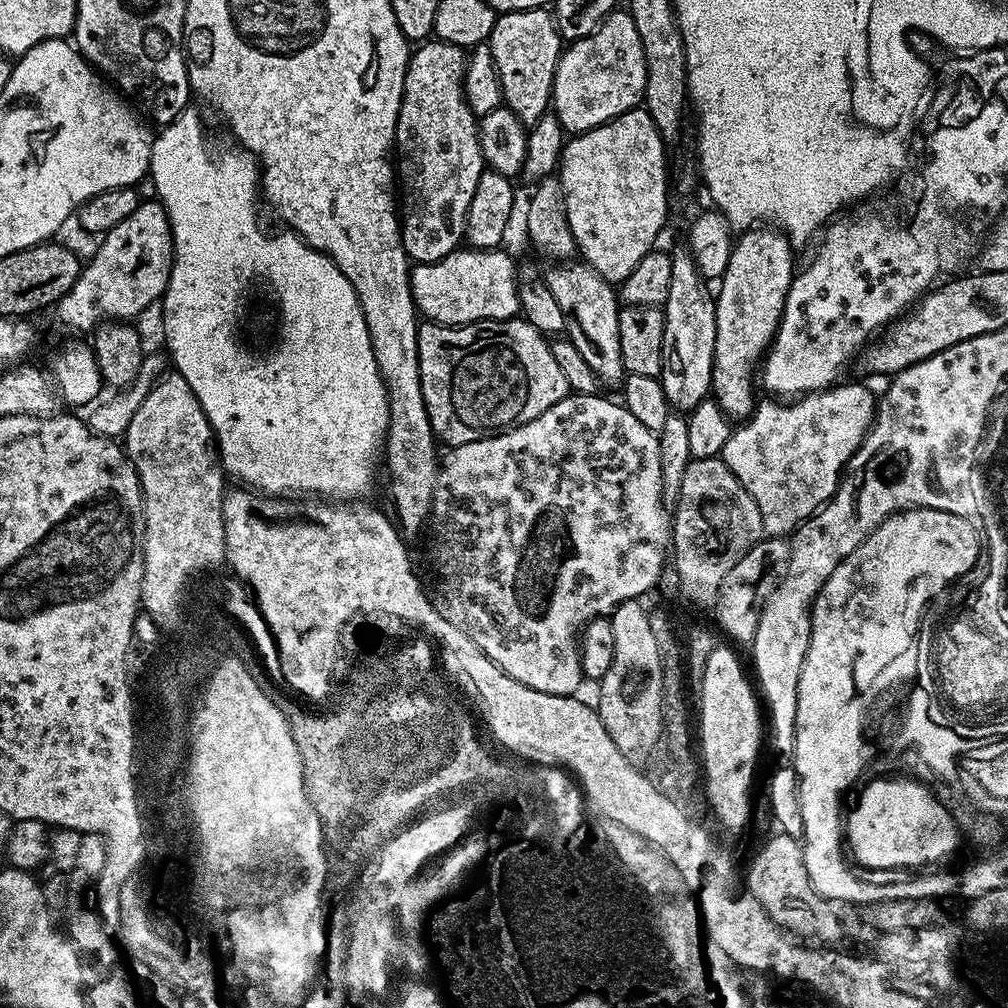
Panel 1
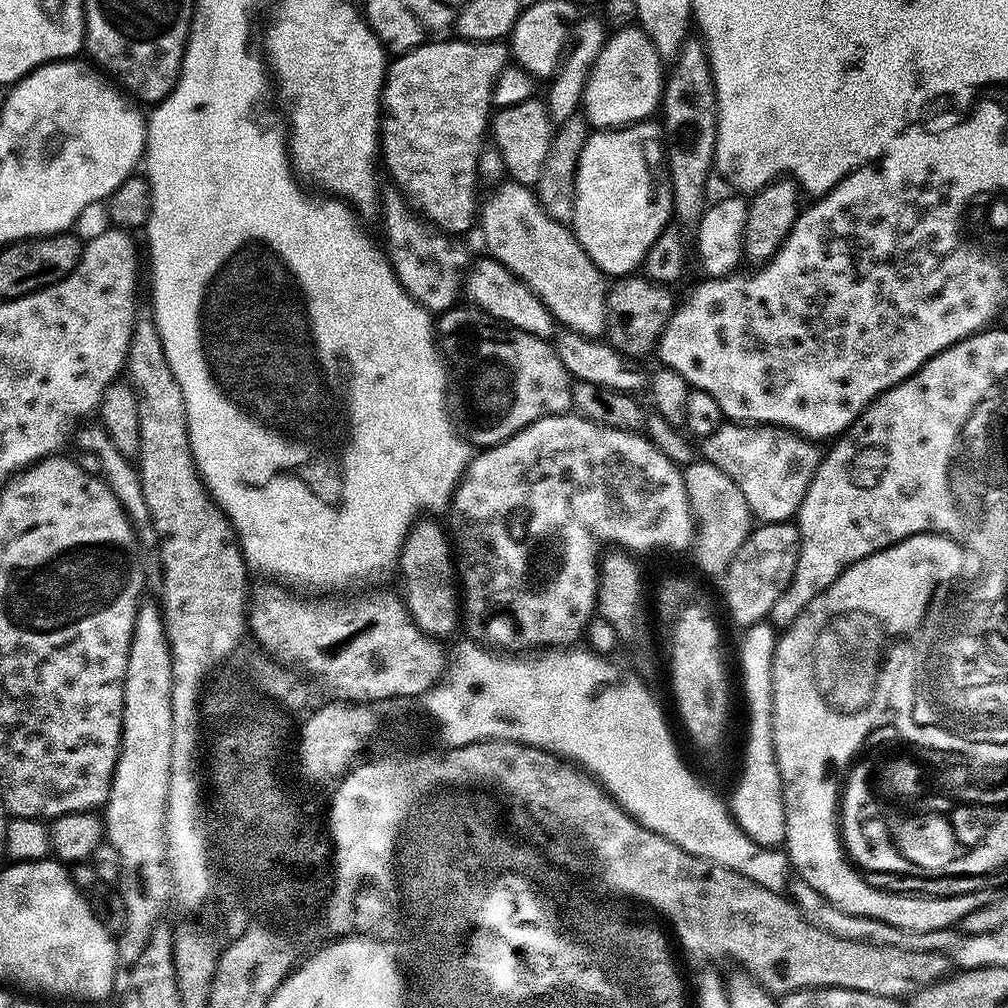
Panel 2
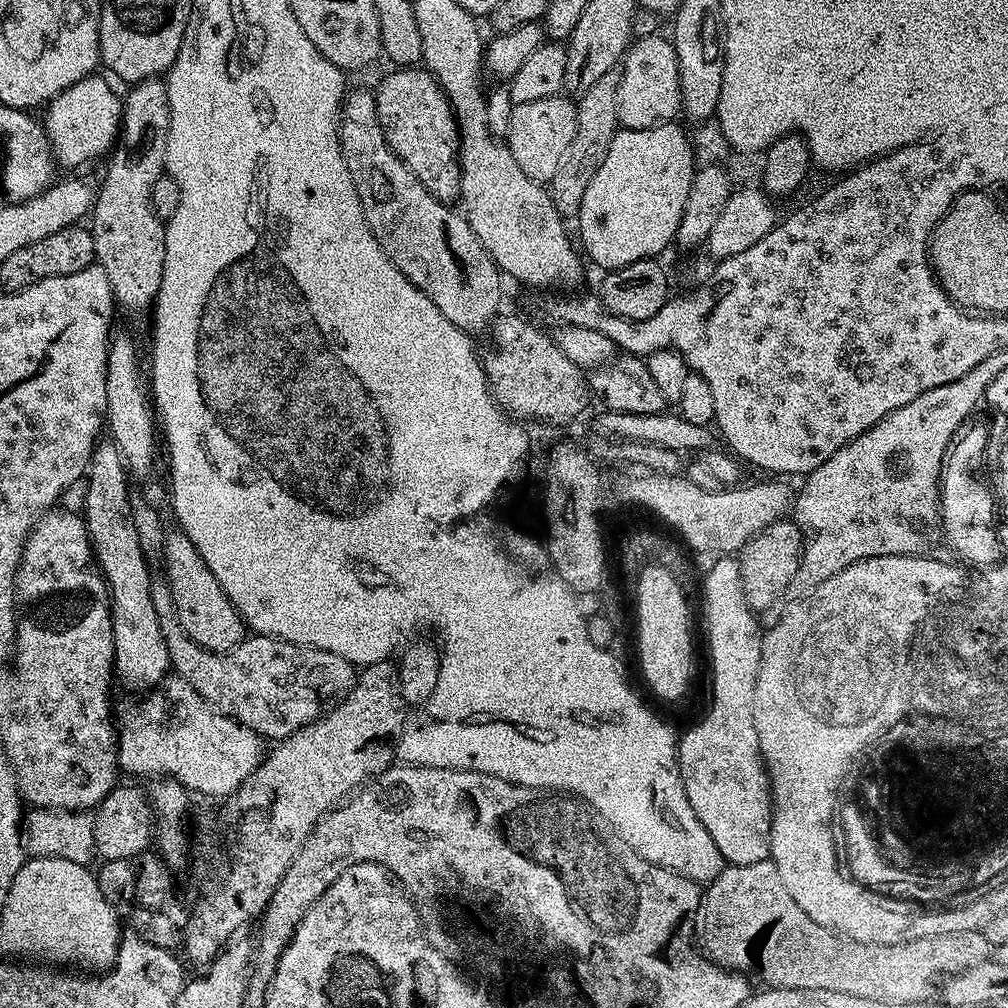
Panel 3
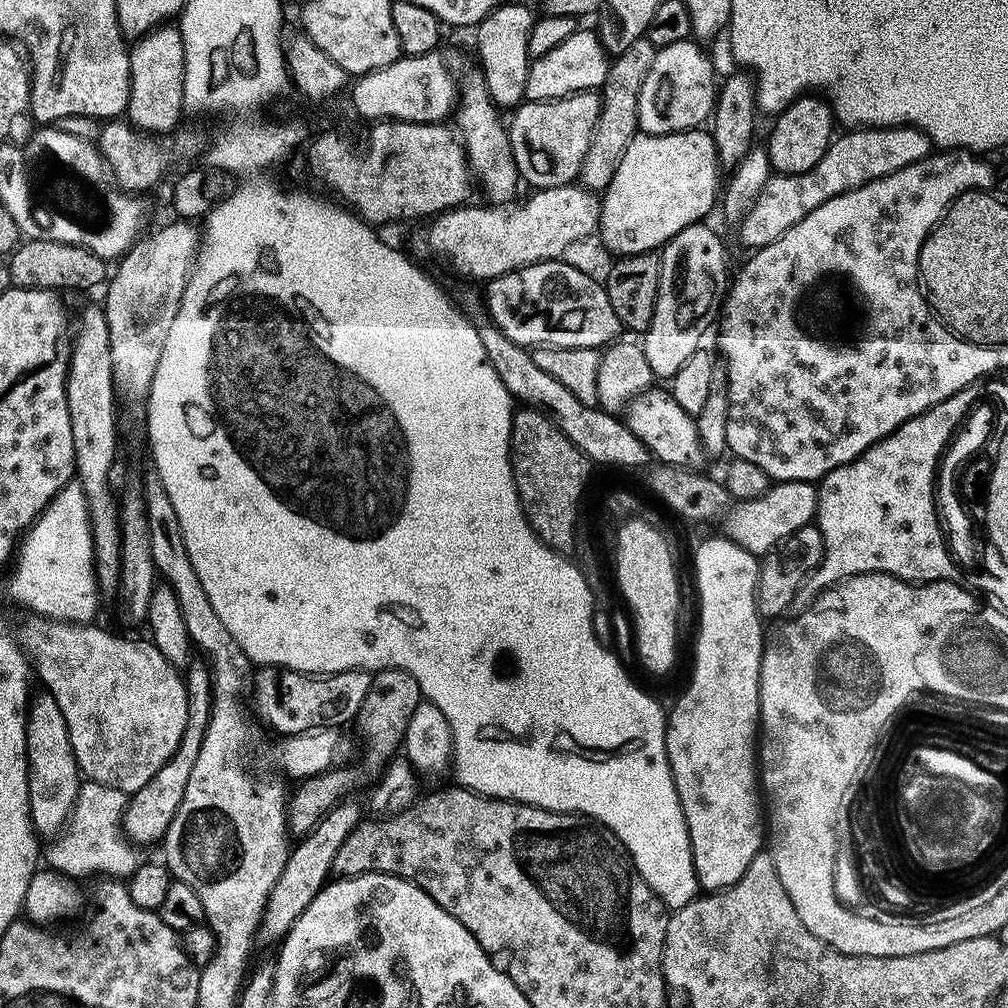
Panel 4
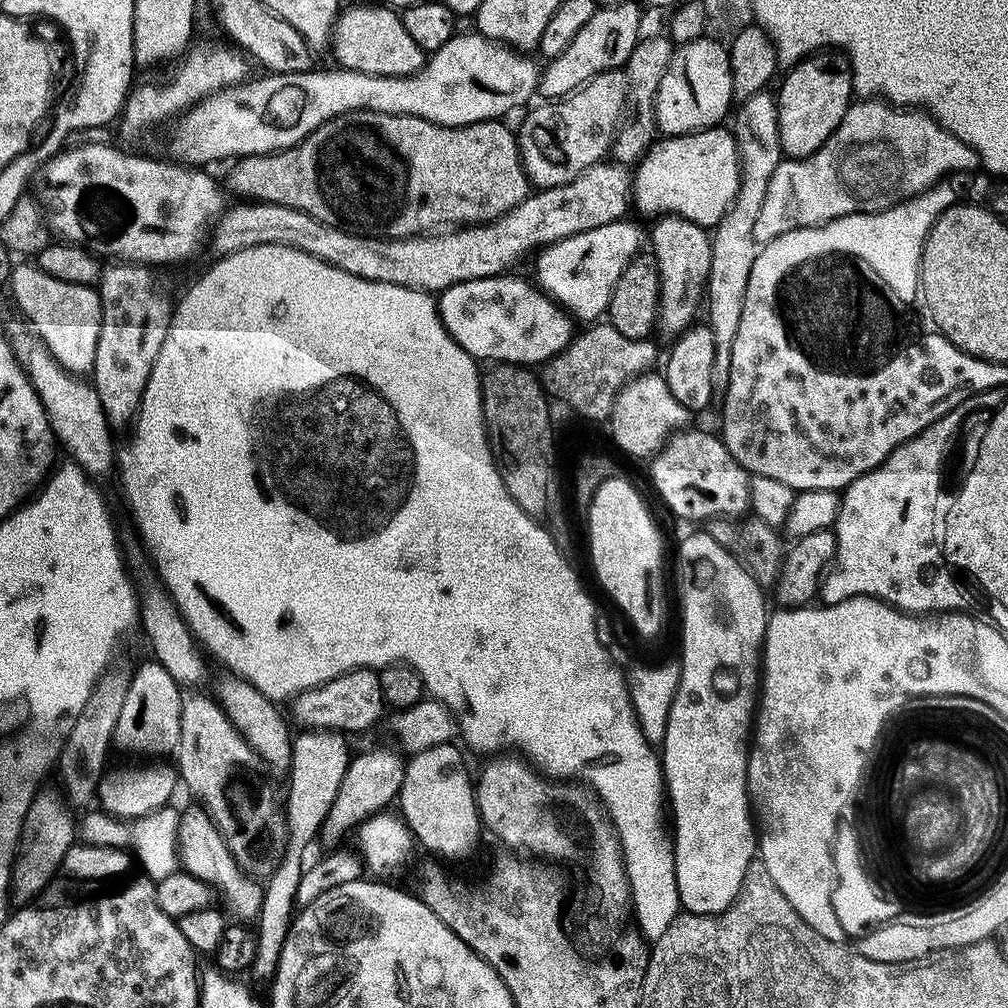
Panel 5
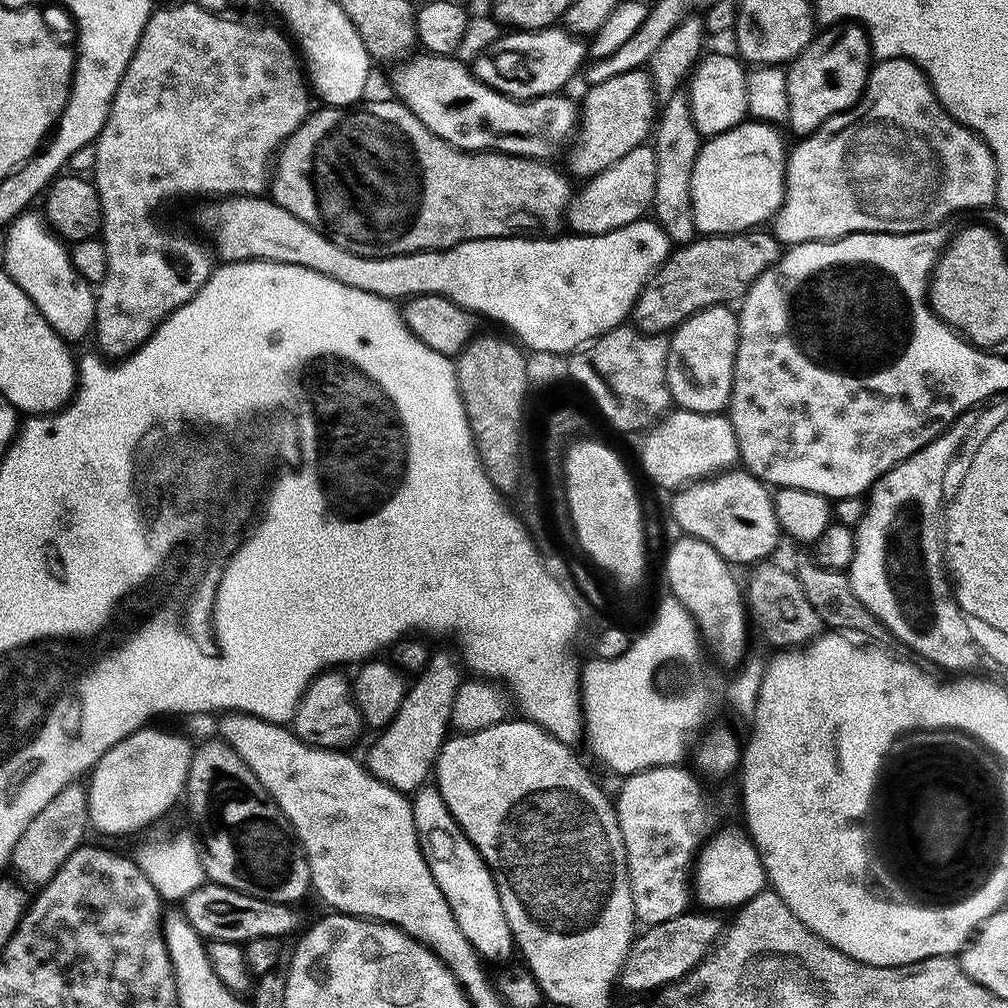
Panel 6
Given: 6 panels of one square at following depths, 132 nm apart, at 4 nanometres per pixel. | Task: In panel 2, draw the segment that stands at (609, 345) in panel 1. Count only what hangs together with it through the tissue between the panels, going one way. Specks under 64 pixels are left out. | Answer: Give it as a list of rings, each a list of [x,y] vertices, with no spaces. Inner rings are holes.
[[[508,178],[497,183],[488,197],[483,197],[478,208],[478,232],[484,235],[487,255],[497,260],[521,280],[527,288],[552,312],[557,323],[571,332],[582,333],[587,339],[597,339],[607,331],[605,294],[607,281],[603,272],[586,254],[586,250],[576,241],[575,231],[569,225],[554,222],[538,202],[535,191],[527,184],[517,184]]]

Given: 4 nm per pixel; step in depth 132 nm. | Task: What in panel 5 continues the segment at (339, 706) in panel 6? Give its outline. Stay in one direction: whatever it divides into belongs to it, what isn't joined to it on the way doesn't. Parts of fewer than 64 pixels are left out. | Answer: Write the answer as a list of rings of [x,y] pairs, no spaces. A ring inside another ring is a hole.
[[[300,730],[300,733],[297,731],[292,738],[292,766],[286,773],[288,796],[286,792],[284,804],[284,817],[288,820],[288,849],[278,870],[272,872],[263,885],[264,897],[260,915],[254,924],[257,954],[253,956],[250,972],[264,982],[271,981],[276,975],[282,946],[294,919],[298,882],[306,867],[306,860],[303,860],[304,851],[312,843],[315,845],[320,835],[322,816],[319,811],[316,813],[316,799],[319,796],[336,796],[338,786],[342,786],[342,778],[348,769],[350,751],[348,752],[348,744],[344,740],[347,739],[335,730]]]

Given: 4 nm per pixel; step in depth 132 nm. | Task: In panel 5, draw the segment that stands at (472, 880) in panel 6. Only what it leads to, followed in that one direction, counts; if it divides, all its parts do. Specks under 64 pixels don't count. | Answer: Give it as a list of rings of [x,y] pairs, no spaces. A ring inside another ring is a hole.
[[[455,743],[430,746],[421,752],[411,753],[404,767],[404,781],[398,797],[399,815],[402,817],[413,837],[436,856],[445,856],[448,860],[464,860],[476,848],[482,833],[480,812],[476,808],[476,790],[473,773],[468,773],[464,765],[464,756],[455,748]]]

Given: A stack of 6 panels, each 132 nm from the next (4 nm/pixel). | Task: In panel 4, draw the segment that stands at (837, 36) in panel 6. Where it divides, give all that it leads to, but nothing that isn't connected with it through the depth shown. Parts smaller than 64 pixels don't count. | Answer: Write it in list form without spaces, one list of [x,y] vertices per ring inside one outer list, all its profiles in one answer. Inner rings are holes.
[[[814,94],[800,96],[791,106],[783,109],[775,120],[764,149],[768,156],[769,167],[777,175],[806,173],[817,165],[834,138],[832,128],[836,126],[836,122],[832,109],[823,97]]]

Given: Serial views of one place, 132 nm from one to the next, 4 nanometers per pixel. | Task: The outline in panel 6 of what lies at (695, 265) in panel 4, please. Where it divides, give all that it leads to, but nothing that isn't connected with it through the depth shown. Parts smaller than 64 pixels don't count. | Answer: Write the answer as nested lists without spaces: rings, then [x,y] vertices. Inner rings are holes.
[[[678,90],[668,101],[663,103],[658,114],[658,123],[654,128],[656,189],[651,207],[656,223],[668,235],[669,241],[676,246],[688,244],[698,236],[692,199],[690,198],[690,178],[694,170],[694,162],[700,153],[701,143],[700,131],[692,121],[688,93],[684,90]]]

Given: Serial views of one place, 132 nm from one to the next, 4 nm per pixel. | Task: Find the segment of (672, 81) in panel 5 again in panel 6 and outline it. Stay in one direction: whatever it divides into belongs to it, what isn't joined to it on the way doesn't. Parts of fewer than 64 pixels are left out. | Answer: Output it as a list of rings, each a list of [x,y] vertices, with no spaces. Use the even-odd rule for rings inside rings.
[[[735,55],[708,56],[697,63],[686,84],[688,101],[692,110],[692,121],[701,137],[717,136],[734,126],[744,123],[748,116],[746,68]]]

